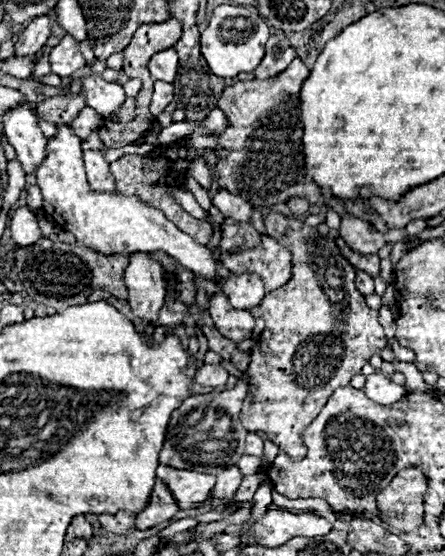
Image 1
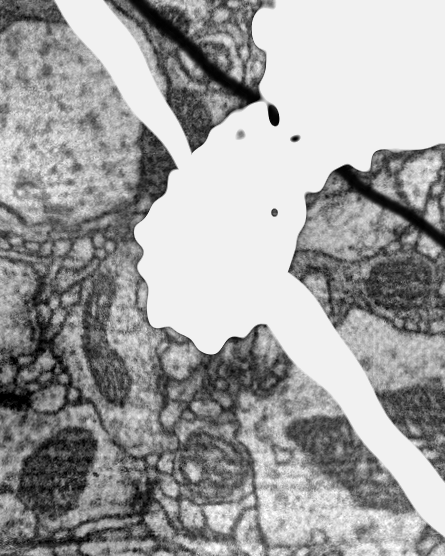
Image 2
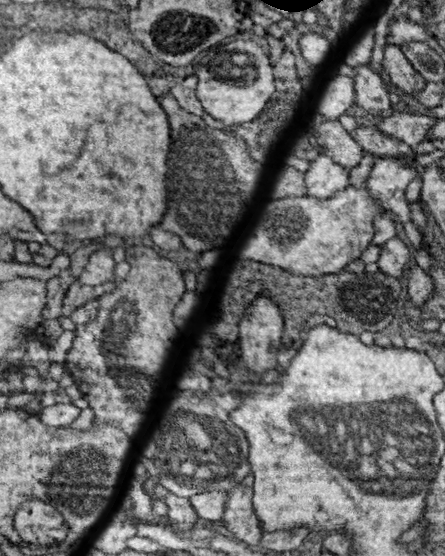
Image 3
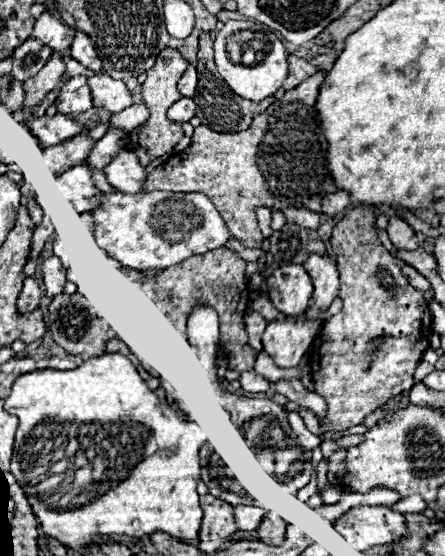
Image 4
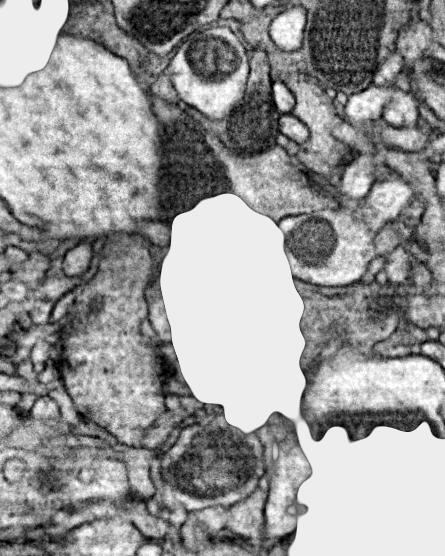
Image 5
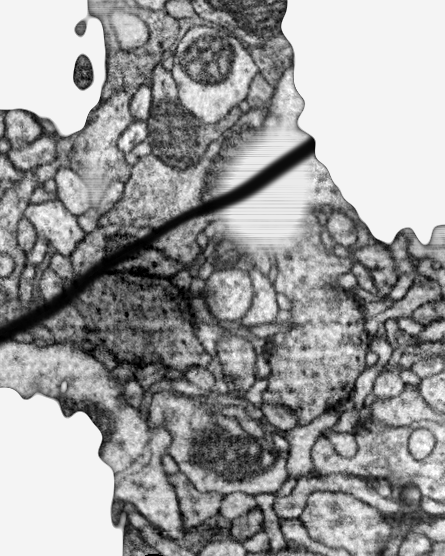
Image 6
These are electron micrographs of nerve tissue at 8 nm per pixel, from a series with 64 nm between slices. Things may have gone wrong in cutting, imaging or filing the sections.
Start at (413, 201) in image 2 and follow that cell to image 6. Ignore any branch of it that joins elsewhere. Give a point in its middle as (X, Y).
(50, 221)

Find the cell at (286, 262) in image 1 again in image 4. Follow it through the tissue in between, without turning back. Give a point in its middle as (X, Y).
(325, 276)

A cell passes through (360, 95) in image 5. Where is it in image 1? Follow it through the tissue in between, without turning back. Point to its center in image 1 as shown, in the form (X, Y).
(104, 98)

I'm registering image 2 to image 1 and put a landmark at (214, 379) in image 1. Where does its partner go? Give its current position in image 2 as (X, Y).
(202, 410)

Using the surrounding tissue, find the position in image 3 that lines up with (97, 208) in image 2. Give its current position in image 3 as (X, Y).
(119, 217)

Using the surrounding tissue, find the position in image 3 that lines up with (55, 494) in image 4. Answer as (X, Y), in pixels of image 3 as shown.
(399, 479)

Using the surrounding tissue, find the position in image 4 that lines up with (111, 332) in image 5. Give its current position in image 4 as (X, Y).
(373, 307)

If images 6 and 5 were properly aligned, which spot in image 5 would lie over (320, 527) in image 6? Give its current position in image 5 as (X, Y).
(122, 548)

